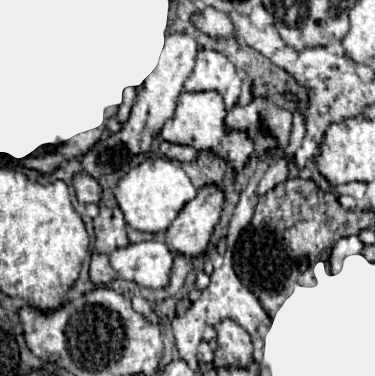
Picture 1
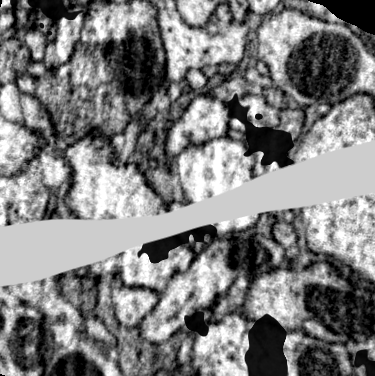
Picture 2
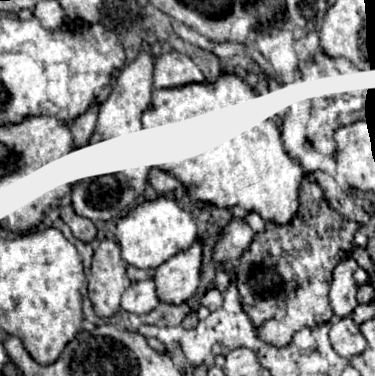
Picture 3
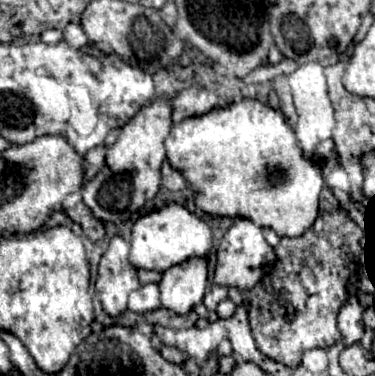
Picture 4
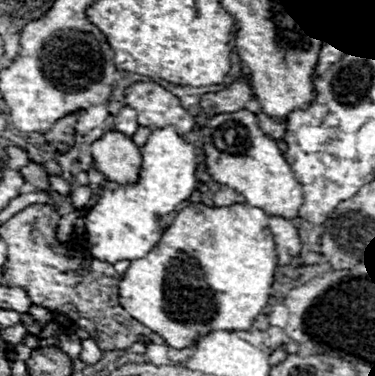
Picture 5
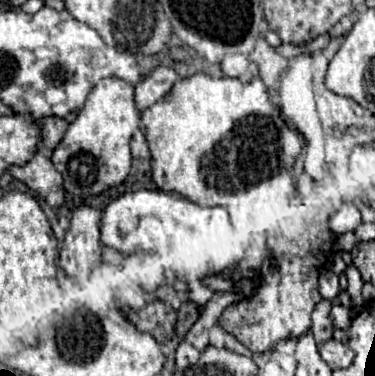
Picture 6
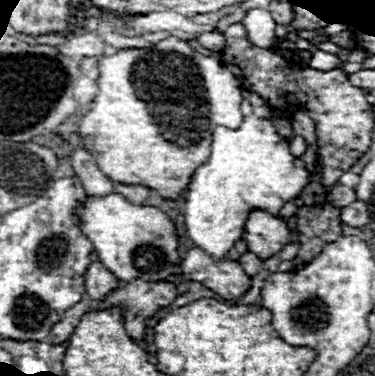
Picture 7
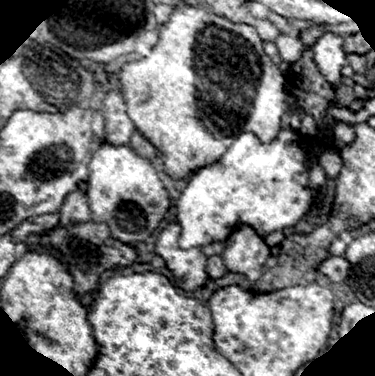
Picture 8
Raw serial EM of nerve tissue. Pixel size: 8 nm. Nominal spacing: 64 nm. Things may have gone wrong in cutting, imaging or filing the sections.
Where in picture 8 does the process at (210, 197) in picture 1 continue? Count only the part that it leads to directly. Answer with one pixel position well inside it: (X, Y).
(246, 250)

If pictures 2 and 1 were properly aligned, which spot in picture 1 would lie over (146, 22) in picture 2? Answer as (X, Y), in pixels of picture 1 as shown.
(270, 305)

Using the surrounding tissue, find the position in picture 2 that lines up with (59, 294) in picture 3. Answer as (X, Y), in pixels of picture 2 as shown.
(327, 143)

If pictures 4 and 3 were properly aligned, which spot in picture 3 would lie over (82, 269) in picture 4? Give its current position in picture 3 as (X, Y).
(73, 270)

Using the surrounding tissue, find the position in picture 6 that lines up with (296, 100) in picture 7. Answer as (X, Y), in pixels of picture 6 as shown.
(284, 271)

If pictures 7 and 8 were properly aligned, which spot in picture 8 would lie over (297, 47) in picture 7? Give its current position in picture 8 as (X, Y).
(357, 95)

